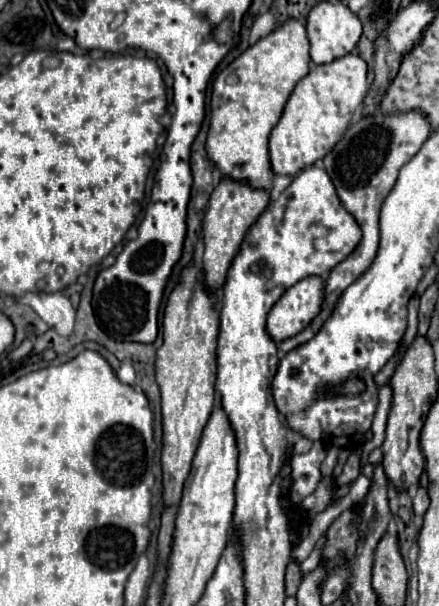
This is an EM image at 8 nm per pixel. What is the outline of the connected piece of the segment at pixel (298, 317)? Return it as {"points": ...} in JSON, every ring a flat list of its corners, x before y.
{"points":[[306,277,292,285,270,309,266,329,276,343,304,331,324,303,324,279]]}

